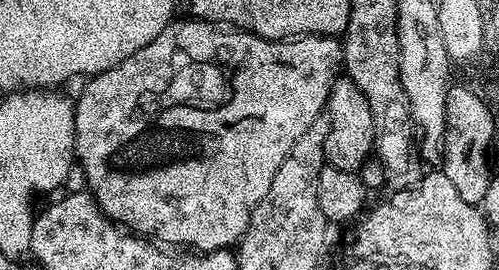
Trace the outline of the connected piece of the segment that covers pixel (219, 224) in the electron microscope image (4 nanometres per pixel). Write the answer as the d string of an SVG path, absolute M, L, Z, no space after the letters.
M193 17L185 18L186 19L180 20L181 18L179 18L177 21L172 21L152 40L151 43L144 45L144 49L136 49L136 53L132 53L132 57L120 61L120 65L116 65L104 73L93 76L93 78L87 82L90 84L83 89L82 96L77 96L74 105L74 150L76 152L76 163L77 166L82 168L82 172L86 178L86 190L94 196L94 200L98 203L98 208L101 209L109 219L112 219L115 223L129 229L133 234L141 235L143 237L153 237L162 245L170 245L166 243L183 243L183 245L186 246L183 248L193 249L198 253L205 253L207 251L225 251L233 248L235 244L241 240L242 234L248 229L248 221L252 217L256 205L260 205L264 193L268 193L268 185L272 185L272 177L276 177L276 169L280 169L280 165L284 161L284 157L292 149L292 145L296 145L296 141L300 141L300 137L304 137L304 129L308 129L308 125L312 125L312 121L316 121L316 117L323 114L326 106L326 99L330 95L330 90L332 89L334 80L339 78L340 72L343 70L342 44L333 35L300 35L298 38L289 41L284 39L265 39L259 35L252 34L250 31L223 29L221 26L205 22L201 19Z

